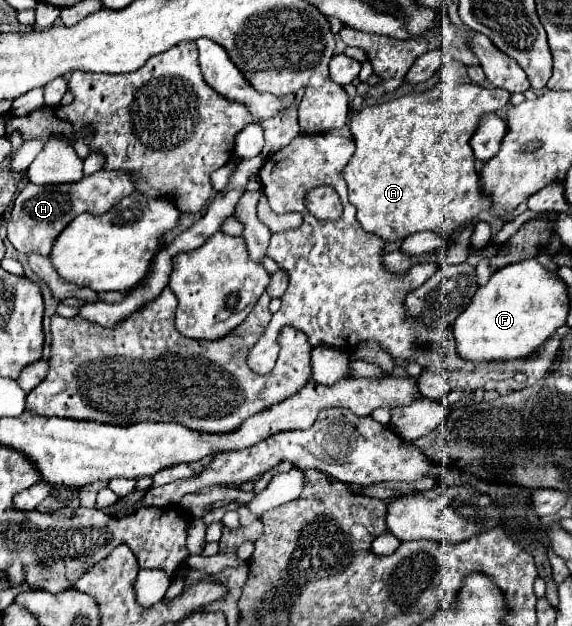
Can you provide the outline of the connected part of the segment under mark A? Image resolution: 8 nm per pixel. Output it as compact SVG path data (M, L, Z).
M440 81L430 91L358 111L350 119L356 151L344 167L344 179L362 229L384 241L400 241L418 231L436 231L448 241L454 231L476 221L488 209L488 199L480 195L468 139L480 115L502 109L508 99L504 89Z

